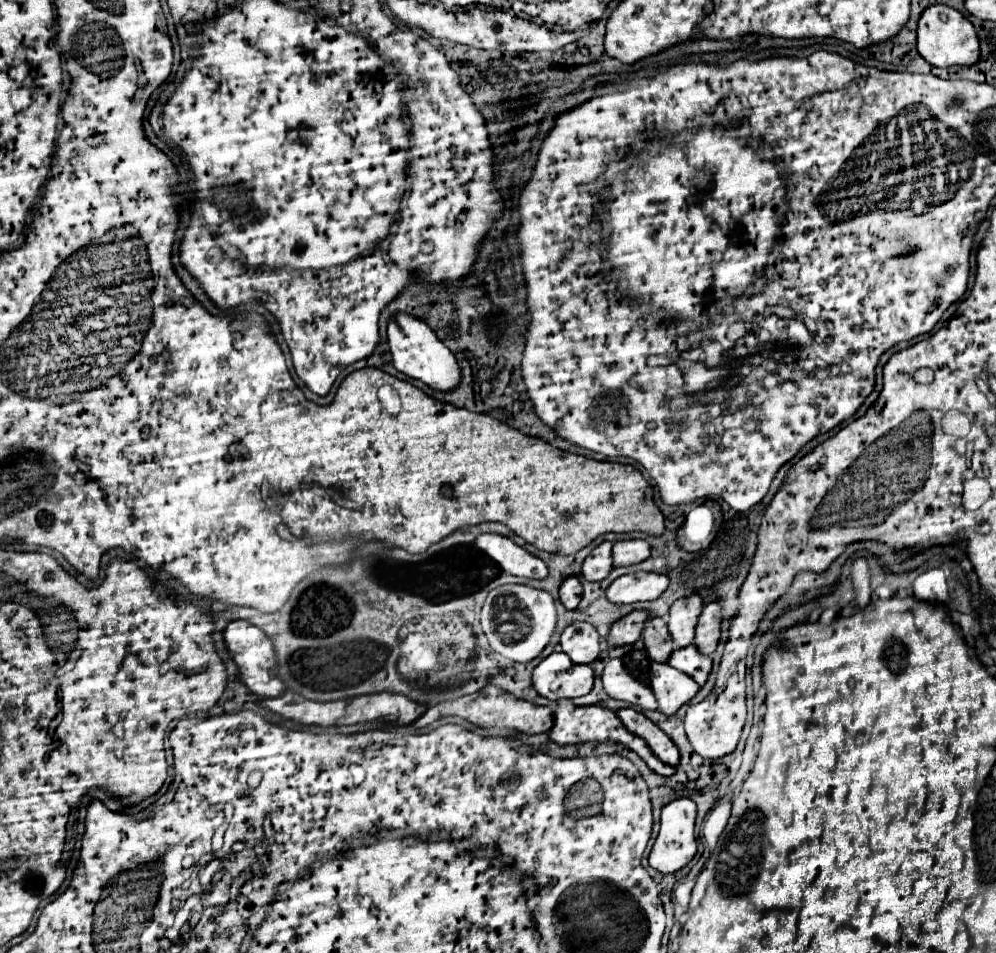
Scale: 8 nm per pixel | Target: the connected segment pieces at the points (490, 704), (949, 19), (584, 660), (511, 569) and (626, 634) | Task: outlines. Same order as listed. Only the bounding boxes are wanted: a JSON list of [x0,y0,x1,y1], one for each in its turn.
[[411,684,553,736],[917,4,979,68],[557,622,601,664],[475,532,547,578],[605,610,647,646]]

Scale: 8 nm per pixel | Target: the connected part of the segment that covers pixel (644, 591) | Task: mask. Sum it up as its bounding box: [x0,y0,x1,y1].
[605,572,669,604]

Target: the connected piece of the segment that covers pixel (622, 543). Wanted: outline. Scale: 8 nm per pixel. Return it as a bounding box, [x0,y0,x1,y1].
[613,540,651,566]

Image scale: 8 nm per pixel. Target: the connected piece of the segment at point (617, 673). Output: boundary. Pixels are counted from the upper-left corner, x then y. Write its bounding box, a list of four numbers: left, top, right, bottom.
[601,660,657,710]

